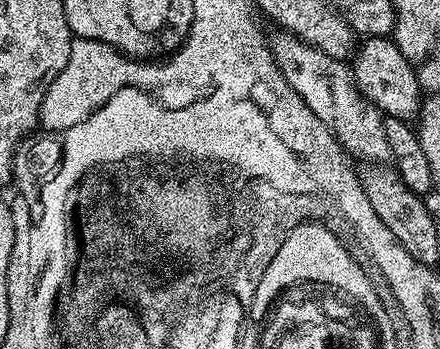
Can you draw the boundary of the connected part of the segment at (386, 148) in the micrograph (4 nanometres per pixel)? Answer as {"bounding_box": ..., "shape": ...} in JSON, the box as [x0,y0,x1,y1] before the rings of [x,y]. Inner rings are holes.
{"bounding_box":[270,30,393,162],"shape":[[[280,30],[277,33],[277,36],[271,37],[270,40],[272,56],[276,59],[280,73],[284,75],[286,82],[290,82],[290,86],[294,86],[294,90],[300,95],[302,102],[306,102],[306,106],[310,106],[310,110],[314,110],[314,114],[318,114],[318,118],[322,118],[324,125],[332,130],[337,140],[349,153],[354,152],[356,155],[362,156],[366,162],[391,161],[393,159],[392,147],[390,138],[386,138],[385,115],[360,93],[356,79],[352,77],[351,67],[344,60],[331,57],[330,54],[323,53],[322,50],[302,42],[293,32]]]}

